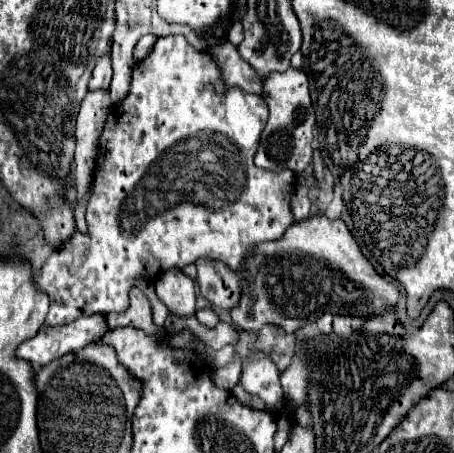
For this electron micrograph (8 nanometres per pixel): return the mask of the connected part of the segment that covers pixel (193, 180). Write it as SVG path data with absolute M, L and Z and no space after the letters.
M168 35L168 37L160 37L152 51L134 65L132 71L132 85L130 85L130 93L126 95L126 99L118 105L112 105L108 121L104 125L102 137L100 137L100 149L98 149L98 159L96 159L96 169L94 169L94 191L92 197L88 201L88 211L86 211L86 221L88 221L88 233L80 233L78 229L72 233L72 237L68 241L64 241L64 245L60 245L42 265L40 277L36 277L36 287L40 291L44 291L50 297L50 311L44 319L44 325L66 325L76 321L78 317L84 315L92 315L92 313L122 313L128 309L130 305L130 289L136 283L136 279L146 279L148 283L154 283L156 277L172 267L182 269L188 263L196 263L200 257L210 257L210 259L218 259L222 263L226 263L228 267L232 267L234 271L238 271L246 259L246 255L252 251L252 247L256 243L262 241L276 241L282 239L282 235L286 233L286 229L294 223L292 211L290 211L290 197L294 193L294 185L296 185L296 175L294 171L268 171L268 169L258 169L254 165L254 153L258 149L258 141L260 141L260 133L266 125L268 119L268 109L266 109L266 101L260 95L252 95L252 93L244 93L240 87L226 87L224 79L222 79L222 67L216 63L216 59L206 53L206 51L198 51L194 49L184 35Z

